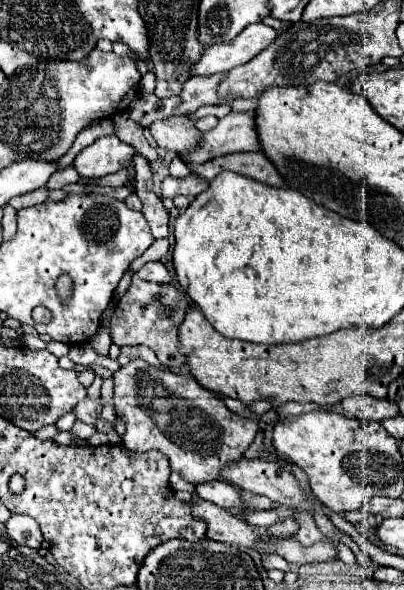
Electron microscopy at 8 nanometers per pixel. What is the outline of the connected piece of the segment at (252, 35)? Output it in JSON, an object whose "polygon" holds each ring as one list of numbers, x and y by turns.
{"polygon":[[249,24,235,40,225,44,215,44,201,54,201,60,193,64,193,76,209,76,217,72,227,72,233,66,245,64,265,50,277,38,277,30,271,26]]}

